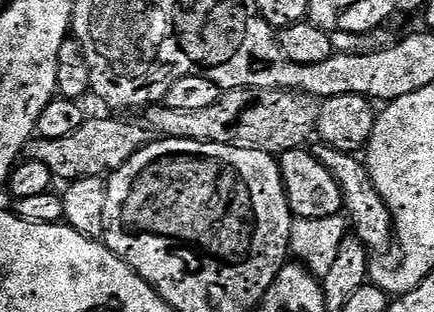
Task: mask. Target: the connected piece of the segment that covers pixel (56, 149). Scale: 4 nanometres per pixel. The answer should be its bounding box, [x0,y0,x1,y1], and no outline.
[22,119,149,182]

